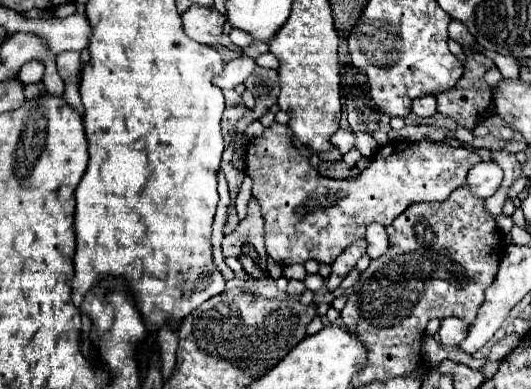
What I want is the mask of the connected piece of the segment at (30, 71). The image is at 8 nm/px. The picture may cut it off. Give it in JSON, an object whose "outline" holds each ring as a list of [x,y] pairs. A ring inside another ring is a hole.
{"outline":[[[31,61],[31,63],[23,65],[23,67],[19,69],[19,81],[25,83],[25,85],[41,81],[41,79],[37,79],[37,65],[41,65],[41,61]]]}

